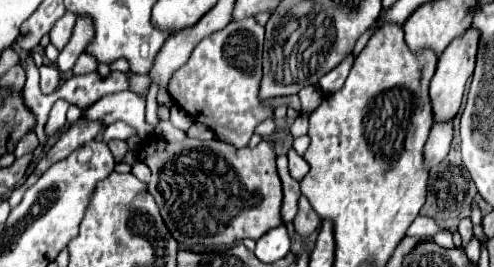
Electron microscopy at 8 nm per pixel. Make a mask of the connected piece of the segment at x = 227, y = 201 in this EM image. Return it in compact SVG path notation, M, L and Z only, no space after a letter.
M151 134L151 142L141 140L137 158L151 170L147 190L155 198L171 236L179 242L179 250L227 248L245 238L257 242L265 232L281 226L283 192L269 140L255 148L235 150L217 138L209 142L195 138L167 142Z

